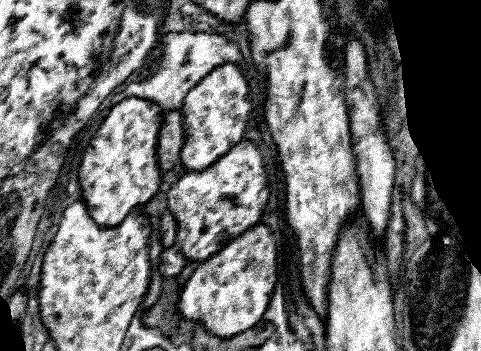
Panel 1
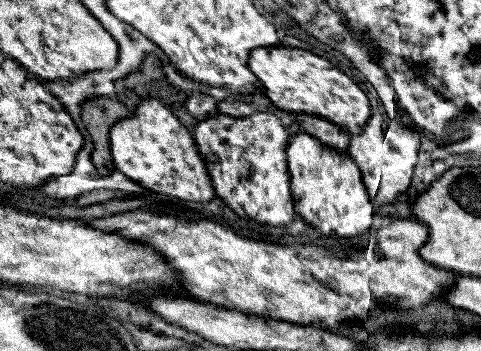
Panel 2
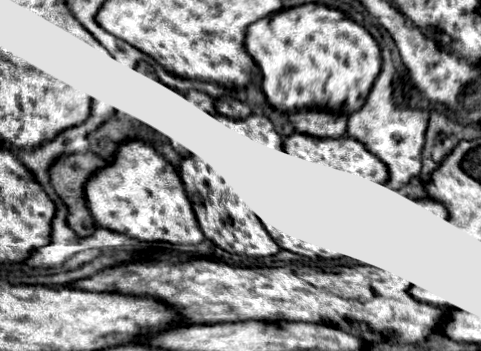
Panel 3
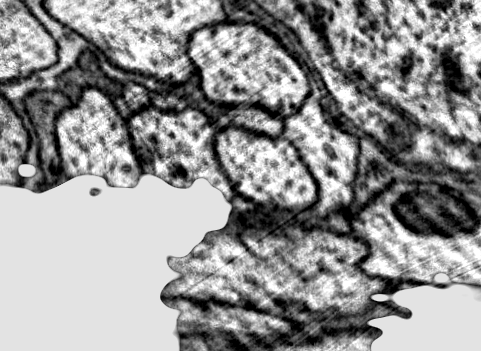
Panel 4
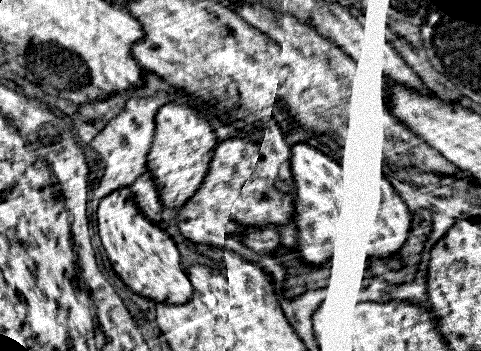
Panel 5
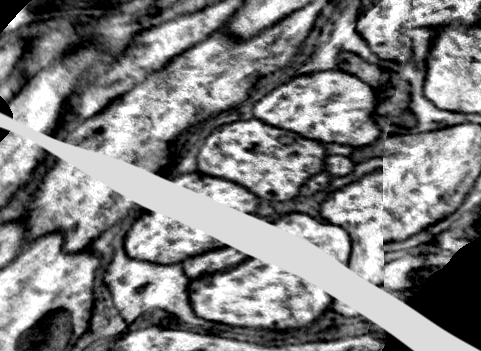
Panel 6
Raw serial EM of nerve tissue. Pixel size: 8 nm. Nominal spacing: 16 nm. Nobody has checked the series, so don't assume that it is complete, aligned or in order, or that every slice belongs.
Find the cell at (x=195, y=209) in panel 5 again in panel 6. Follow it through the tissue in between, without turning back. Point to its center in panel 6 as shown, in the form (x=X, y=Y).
(x=268, y=160)

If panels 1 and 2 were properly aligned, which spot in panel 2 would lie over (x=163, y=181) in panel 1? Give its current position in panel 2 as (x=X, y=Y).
(x=285, y=113)

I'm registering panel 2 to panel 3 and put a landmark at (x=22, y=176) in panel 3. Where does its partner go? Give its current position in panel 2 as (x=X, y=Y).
(x=53, y=105)

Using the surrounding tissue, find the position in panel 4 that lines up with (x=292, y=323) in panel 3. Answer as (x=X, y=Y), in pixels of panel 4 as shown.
(x=219, y=305)

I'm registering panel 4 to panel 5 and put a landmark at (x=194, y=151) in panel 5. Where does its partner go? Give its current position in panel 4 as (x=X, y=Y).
(x=253, y=175)

